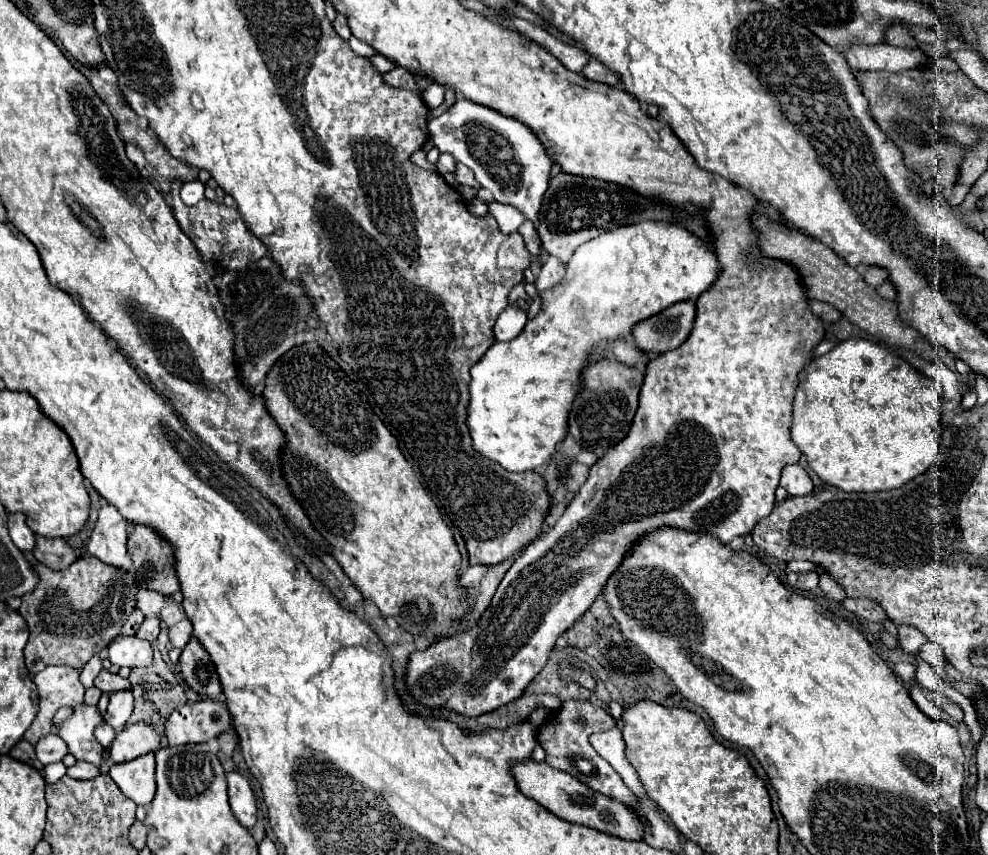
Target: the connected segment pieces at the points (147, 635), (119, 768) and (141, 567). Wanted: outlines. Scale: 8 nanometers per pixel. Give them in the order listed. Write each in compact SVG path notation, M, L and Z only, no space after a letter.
M144 619L144 623L140 625L136 635L140 639L146 639L146 641L154 643L158 639L158 633L160 633L160 619Z
M154 753L140 755L130 763L114 763L110 767L110 777L136 805L148 807L156 793L154 779Z
M136 525L128 535L128 555L132 557L138 585L162 595L180 591L174 571L174 551L152 527Z

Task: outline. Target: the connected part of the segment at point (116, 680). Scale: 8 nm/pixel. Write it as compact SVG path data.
M102 669L96 679L94 679L94 685L104 691L104 693L112 693L112 691L118 691L118 689L130 689L130 681L120 677L120 675L114 675L106 669Z

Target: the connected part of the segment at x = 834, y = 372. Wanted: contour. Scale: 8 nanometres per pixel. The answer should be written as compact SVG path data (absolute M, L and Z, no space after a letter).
M848 339L838 343L830 353L812 359L810 365L798 375L798 389L794 393L794 405L792 405L792 425L790 425L790 433L792 433L792 441L794 445L806 455L810 469L828 485L834 485L842 491L890 491L896 489L904 483L908 483L910 479L918 477L920 473L924 473L934 461L936 455L940 451L941 426L940 417L942 416L942 387L938 381L934 381L932 377L920 373L918 369L914 369L910 363L906 363L896 351L872 343L868 339Z

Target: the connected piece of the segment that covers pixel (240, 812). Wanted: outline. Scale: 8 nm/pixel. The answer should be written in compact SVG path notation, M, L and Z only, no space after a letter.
M226 773L228 779L228 797L234 817L242 823L242 827L252 829L256 823L256 797L248 785L248 781L240 773Z

